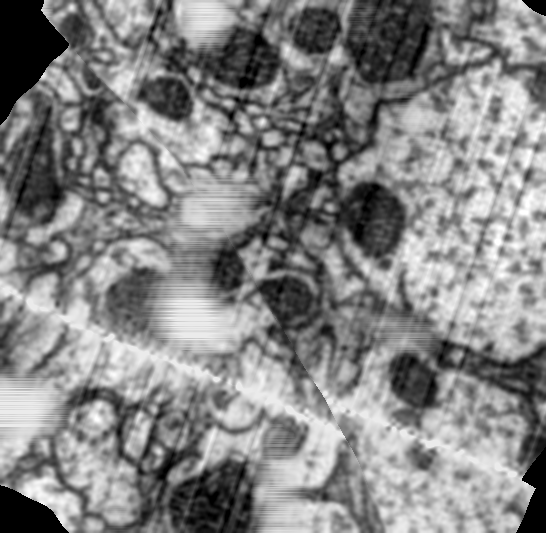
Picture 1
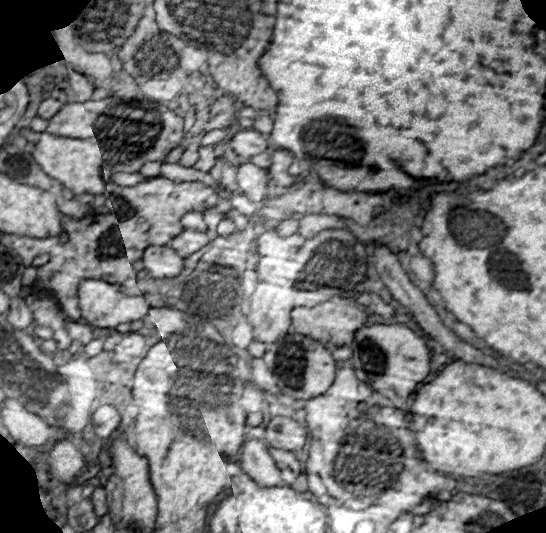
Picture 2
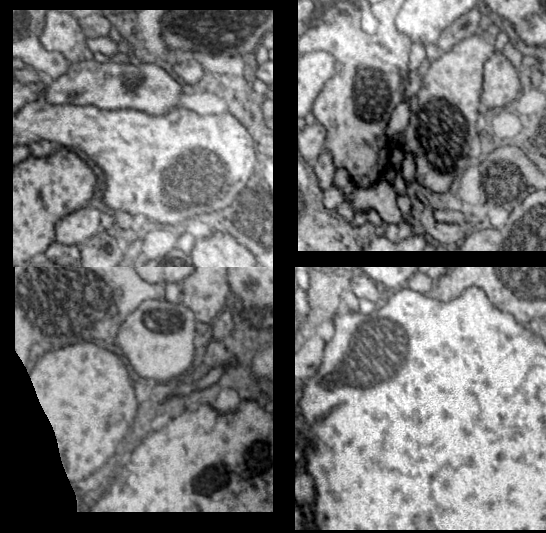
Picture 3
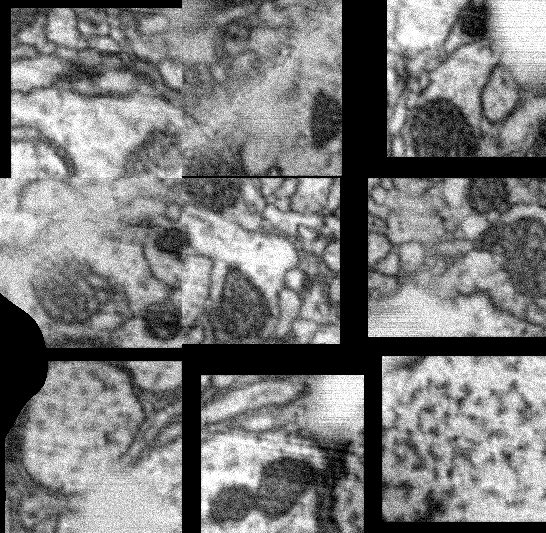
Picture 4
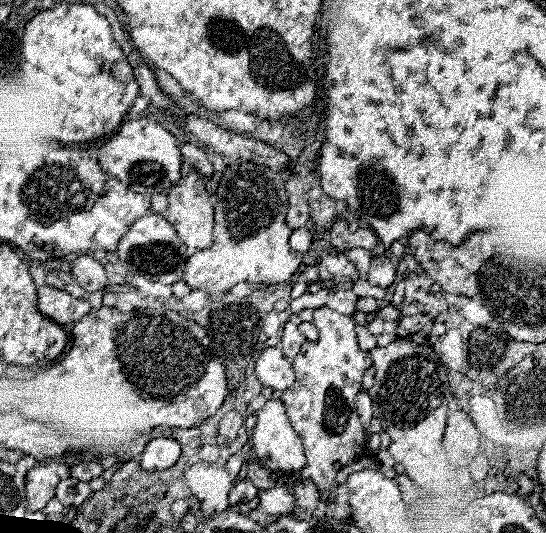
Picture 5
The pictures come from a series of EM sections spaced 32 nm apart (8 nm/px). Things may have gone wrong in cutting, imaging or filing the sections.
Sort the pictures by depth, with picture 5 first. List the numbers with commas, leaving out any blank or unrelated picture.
5, 4, 2, 1, 3

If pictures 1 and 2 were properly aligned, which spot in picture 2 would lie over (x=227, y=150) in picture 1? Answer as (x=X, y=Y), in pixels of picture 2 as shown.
(x=183, y=205)

